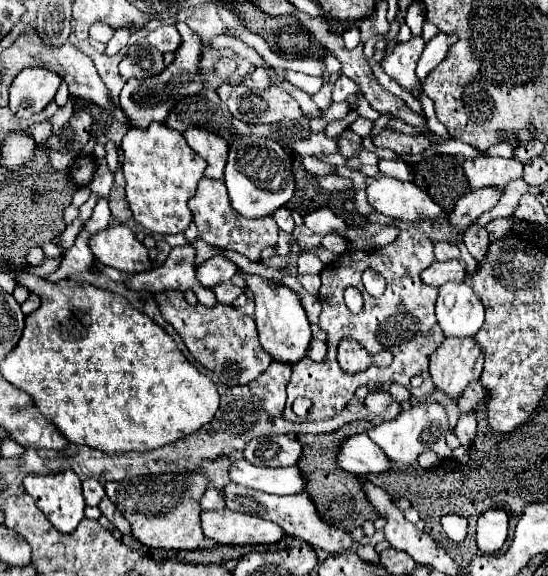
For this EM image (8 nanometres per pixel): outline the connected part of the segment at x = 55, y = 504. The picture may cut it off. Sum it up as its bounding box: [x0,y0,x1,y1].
[24,469,84,533]

